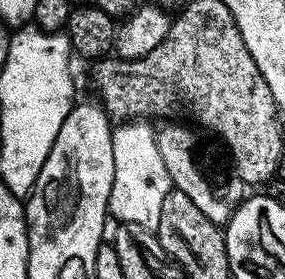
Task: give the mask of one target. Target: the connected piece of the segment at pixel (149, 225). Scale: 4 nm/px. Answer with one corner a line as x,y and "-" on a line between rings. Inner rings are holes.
123,122
112,131
113,186
107,207
119,224
136,224
148,230
158,229
165,194
173,187
169,170
157,151
156,129
147,122

